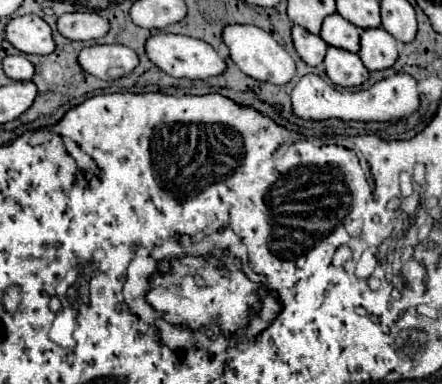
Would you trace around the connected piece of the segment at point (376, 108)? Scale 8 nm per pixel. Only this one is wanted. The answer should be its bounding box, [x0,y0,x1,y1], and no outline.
[292,73,420,121]

